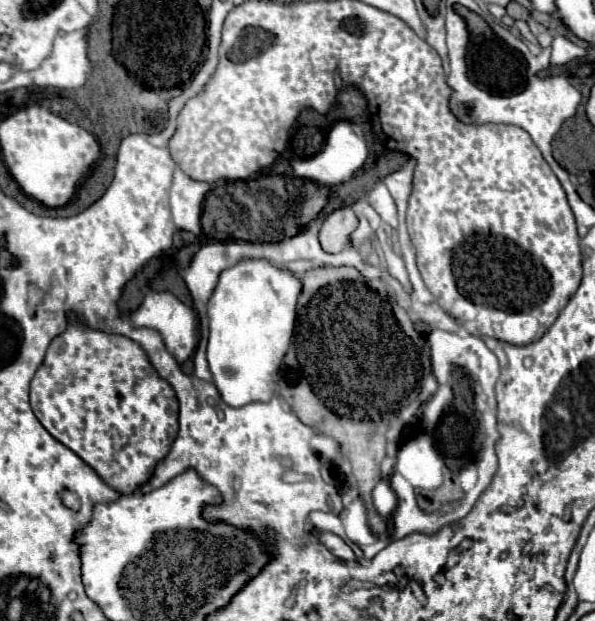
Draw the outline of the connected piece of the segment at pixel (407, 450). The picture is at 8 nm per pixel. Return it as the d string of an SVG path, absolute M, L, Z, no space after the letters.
M421 433L403 443L395 471L417 489L439 489L443 485L443 459L435 447L435 437Z

